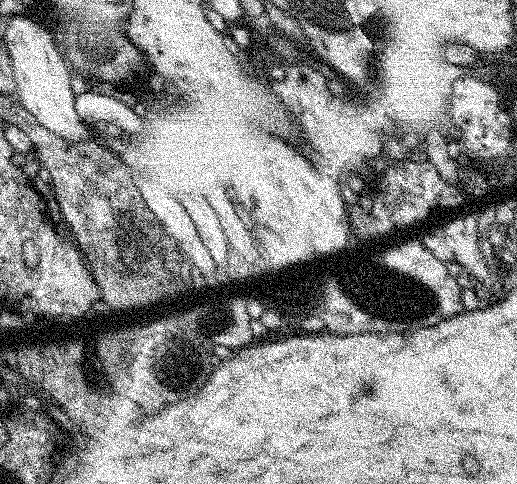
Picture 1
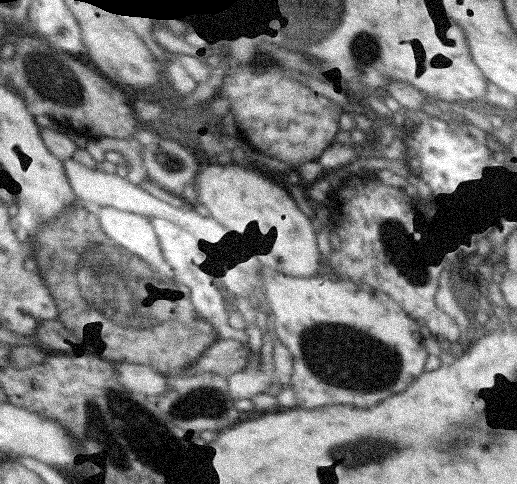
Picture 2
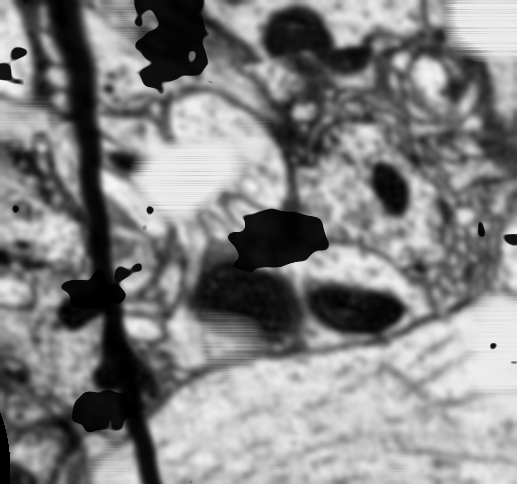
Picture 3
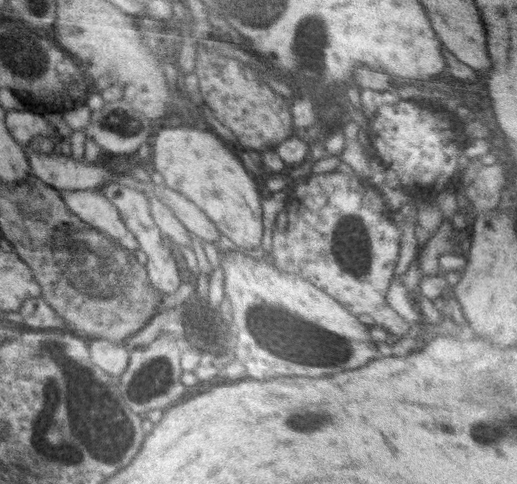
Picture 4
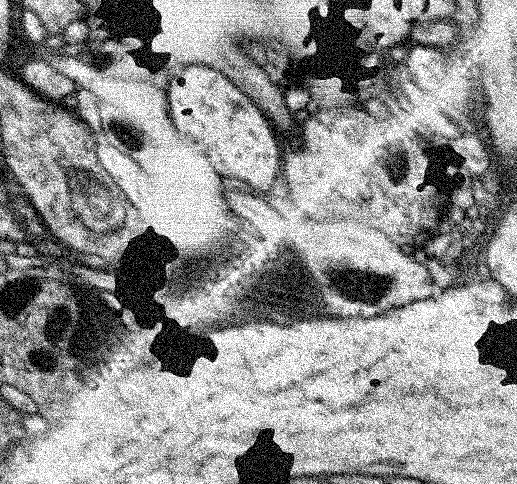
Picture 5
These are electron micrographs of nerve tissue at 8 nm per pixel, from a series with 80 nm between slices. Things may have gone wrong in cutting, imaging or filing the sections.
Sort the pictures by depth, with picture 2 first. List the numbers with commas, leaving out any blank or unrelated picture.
2, 4, 1, 3, 5

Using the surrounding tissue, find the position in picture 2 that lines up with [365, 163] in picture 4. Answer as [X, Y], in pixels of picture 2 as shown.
[402, 174]

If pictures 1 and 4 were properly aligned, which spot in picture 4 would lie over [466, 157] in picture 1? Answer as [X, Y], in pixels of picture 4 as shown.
[399, 180]

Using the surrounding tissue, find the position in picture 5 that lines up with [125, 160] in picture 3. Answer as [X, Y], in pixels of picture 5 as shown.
[130, 132]

